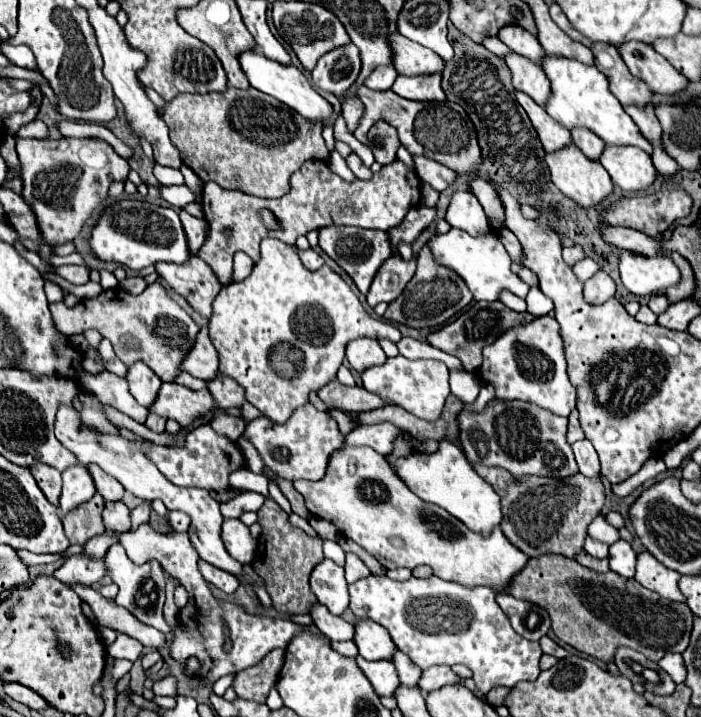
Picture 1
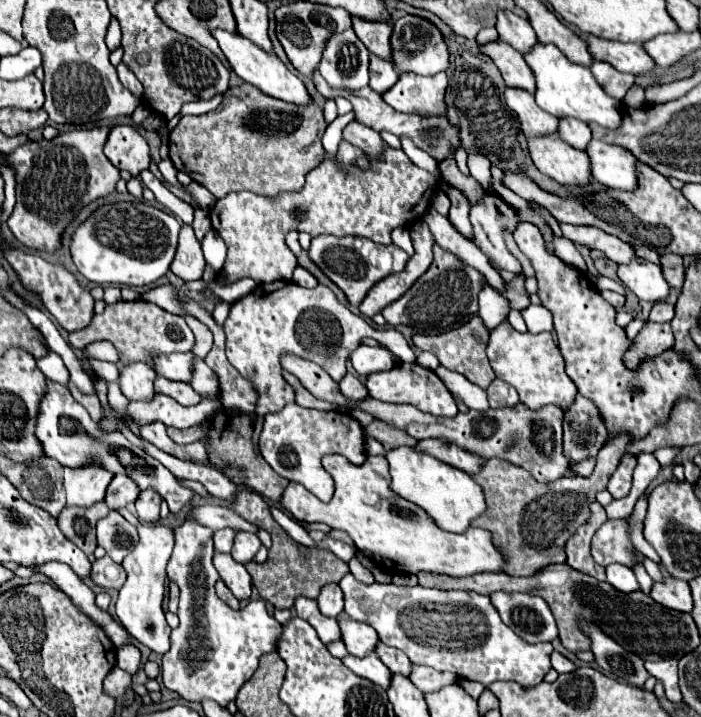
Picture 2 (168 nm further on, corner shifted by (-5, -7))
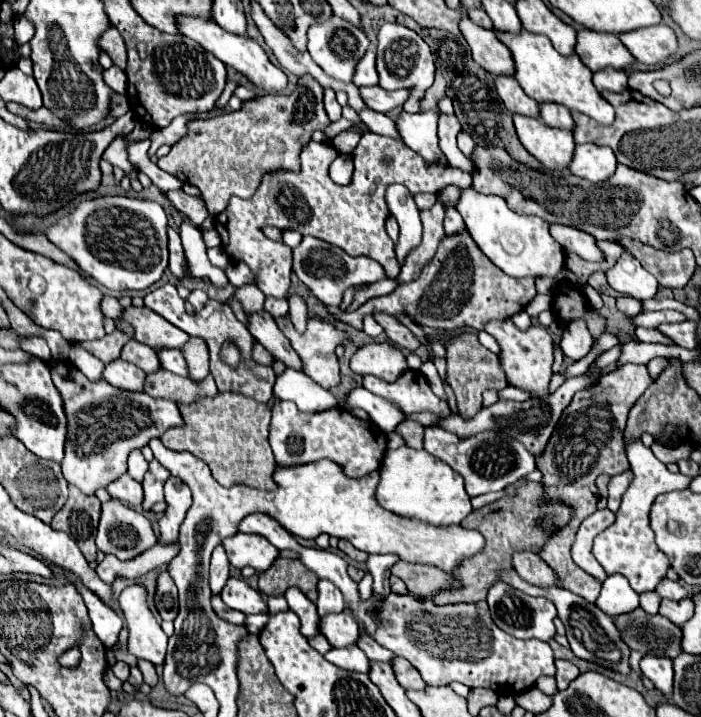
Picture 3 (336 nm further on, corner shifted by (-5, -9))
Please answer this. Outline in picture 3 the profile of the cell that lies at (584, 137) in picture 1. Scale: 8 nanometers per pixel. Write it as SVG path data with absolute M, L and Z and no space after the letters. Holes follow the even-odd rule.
M544 103L544 105L540 105L540 117L550 127L558 127L558 129L572 129L574 127L570 111L564 105Z

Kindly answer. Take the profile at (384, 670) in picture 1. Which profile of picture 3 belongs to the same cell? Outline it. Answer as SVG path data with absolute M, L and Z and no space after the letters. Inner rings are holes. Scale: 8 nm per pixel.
M348 645L348 649L336 649L336 647L332 647L324 655L324 659L330 661L332 665L336 665L336 667L348 669L348 671L368 673L368 669L370 669L368 657L364 657L364 651L356 649L356 645Z

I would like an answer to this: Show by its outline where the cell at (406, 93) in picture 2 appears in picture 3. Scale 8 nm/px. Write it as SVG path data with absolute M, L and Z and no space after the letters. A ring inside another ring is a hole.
M360 87L360 97L368 109L386 113L386 111L392 111L394 107L404 105L404 101L408 99L408 91L404 91L404 89L384 91L380 87Z

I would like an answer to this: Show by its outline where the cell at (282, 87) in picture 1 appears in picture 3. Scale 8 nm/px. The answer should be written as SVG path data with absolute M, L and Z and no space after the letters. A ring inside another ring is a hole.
M180 15L176 17L176 27L184 37L194 39L196 43L200 43L206 51L210 51L212 55L216 55L224 65L234 67L238 73L246 75L256 87L266 89L266 91L282 91L286 87L286 75L282 73L282 69L278 69L276 65L270 63L268 55L264 53L264 49L248 39L248 37L240 37L240 35L232 35L224 29L220 29L220 25L216 25L212 19L200 19L200 17L188 17L188 15Z

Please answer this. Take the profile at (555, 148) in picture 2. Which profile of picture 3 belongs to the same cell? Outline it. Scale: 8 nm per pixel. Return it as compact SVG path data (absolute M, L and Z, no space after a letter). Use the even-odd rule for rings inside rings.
M514 115L514 127L520 143L540 163L552 171L562 171L570 165L574 153L572 131L544 125L540 119Z

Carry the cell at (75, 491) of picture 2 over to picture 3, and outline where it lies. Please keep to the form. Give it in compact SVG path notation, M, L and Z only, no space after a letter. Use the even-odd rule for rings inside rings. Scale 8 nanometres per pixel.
M58 361L50 369L50 375L58 393L62 393L64 413L68 419L62 473L68 483L76 485L86 495L94 495L96 489L118 479L126 471L130 451L142 449L156 437L156 433L164 433L182 423L182 415L174 401L154 399L142 391L122 391L108 385L104 379L88 381L70 361Z

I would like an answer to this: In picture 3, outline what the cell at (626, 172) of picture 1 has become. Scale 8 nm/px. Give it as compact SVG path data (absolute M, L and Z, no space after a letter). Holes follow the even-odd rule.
M594 143L576 145L574 157L568 169L576 177L582 177L592 183L600 183L600 181L606 181L614 173L616 157L612 149L608 147L598 147Z

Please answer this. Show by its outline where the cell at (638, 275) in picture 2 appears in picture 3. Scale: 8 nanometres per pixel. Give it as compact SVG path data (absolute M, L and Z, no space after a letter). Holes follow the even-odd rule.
M630 253L618 257L614 267L606 271L606 281L614 291L640 301L652 299L658 291L656 277L652 277L652 273L648 273Z

